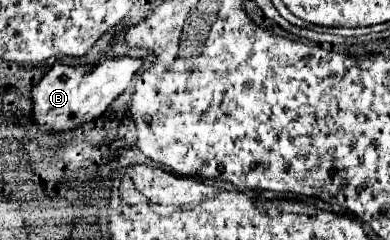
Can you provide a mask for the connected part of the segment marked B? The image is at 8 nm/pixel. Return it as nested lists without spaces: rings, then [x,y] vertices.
[[[129,55],[103,57],[93,65],[65,65],[57,61],[45,77],[33,87],[33,119],[49,131],[73,129],[85,121],[101,117],[107,107],[129,87],[133,75],[139,71],[141,59]]]

